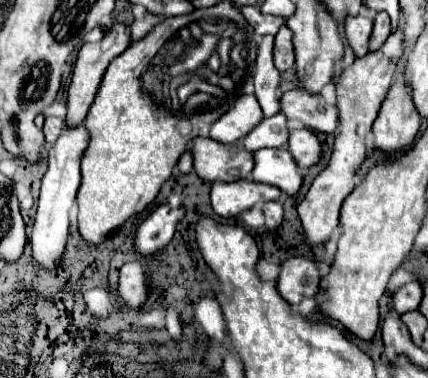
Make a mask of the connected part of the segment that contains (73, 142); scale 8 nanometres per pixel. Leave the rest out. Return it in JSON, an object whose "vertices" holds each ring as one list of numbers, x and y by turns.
{"vertices":[[85,123,69,127,63,127,63,133,57,137,49,151,49,169,43,177,41,183,41,195,39,195,39,207,37,207,37,217,33,225,33,237,31,237,31,247,33,247,33,259,47,271,55,271,63,251,65,251,65,241,69,233,69,211,75,201,77,189,81,185,81,157,89,145,89,133]]}

